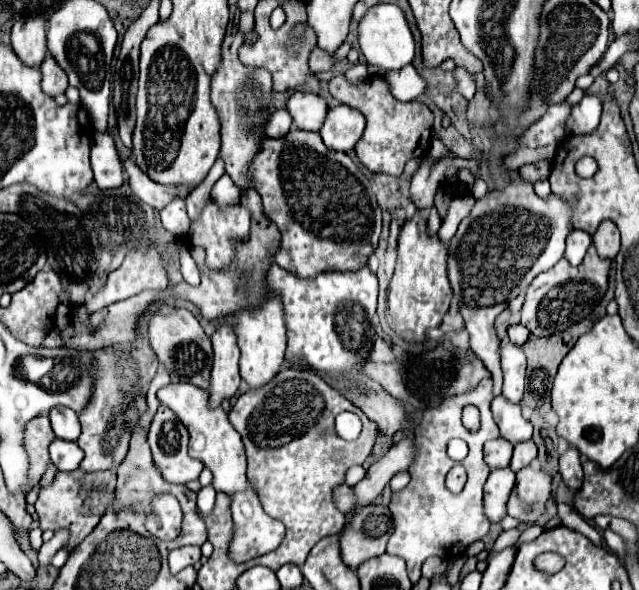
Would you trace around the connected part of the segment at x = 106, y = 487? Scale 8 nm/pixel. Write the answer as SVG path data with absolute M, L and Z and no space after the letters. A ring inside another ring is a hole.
M81 469L75 471L57 471L55 479L51 485L43 487L39 491L39 499L35 503L35 511L39 515L39 529L59 529L59 527L67 527L71 531L71 549L77 547L99 523L101 515L107 509L113 509L113 497L115 497L115 481L117 475L115 471L97 471L97 473L85 473Z

